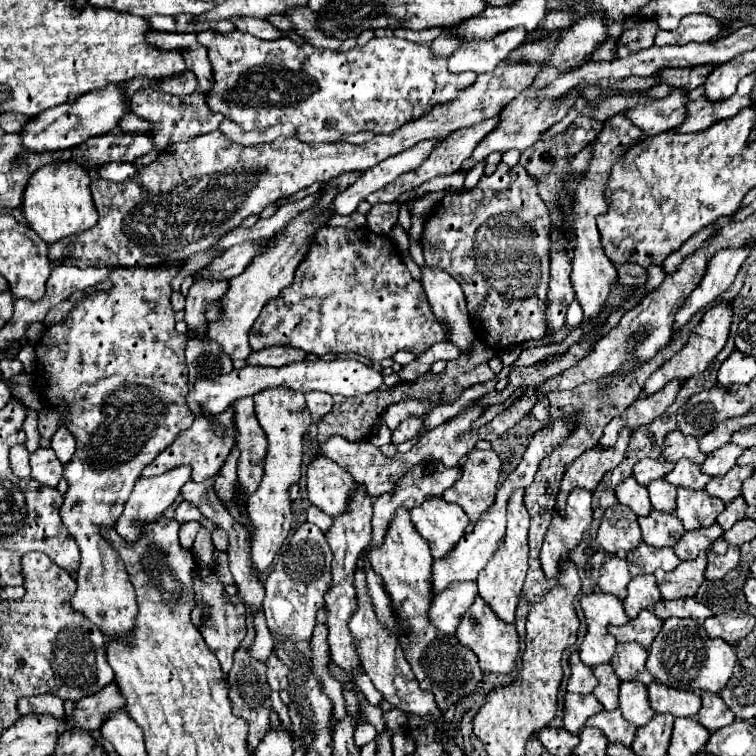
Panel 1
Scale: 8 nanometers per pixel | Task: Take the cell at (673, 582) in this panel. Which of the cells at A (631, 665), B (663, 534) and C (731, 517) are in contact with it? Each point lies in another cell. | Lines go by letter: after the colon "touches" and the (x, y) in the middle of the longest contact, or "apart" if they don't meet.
A: apart
B: apart
C: apart

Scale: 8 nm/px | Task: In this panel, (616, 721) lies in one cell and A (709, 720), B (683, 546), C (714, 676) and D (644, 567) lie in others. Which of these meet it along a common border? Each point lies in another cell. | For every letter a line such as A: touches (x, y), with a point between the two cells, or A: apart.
A: apart
B: apart
C: apart
D: apart

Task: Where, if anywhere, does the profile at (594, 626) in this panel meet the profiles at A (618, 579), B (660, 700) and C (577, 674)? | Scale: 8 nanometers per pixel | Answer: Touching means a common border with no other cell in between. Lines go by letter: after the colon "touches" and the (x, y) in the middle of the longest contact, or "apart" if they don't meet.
A: touches (610, 593)
B: apart
C: touches (582, 661)

